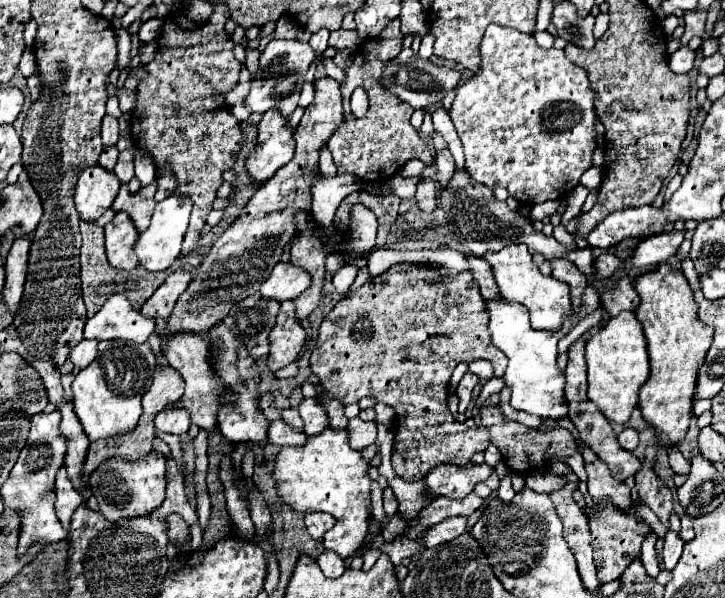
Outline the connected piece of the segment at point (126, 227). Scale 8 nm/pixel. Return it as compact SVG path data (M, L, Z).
M116 213L114 219L104 227L106 229L106 255L112 267L116 269L134 269L138 267L136 253L132 249L138 229L128 213Z

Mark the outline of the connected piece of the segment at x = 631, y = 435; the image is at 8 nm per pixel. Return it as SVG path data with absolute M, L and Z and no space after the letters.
M624 429L624 431L618 435L618 443L622 445L622 449L634 451L634 449L638 447L638 431L634 431L634 429Z

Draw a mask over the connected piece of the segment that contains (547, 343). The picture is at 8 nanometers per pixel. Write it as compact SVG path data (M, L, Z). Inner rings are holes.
M486 301L486 309L490 313L490 333L492 345L496 345L510 359L508 369L504 373L506 385L512 389L512 407L526 411L530 415L538 415L544 419L560 421L568 417L568 401L564 399L566 377L564 371L558 369L558 342L572 325L576 325L576 317L572 315L564 329L560 331L536 331L530 327L530 319L526 309L520 309L520 303L502 301Z

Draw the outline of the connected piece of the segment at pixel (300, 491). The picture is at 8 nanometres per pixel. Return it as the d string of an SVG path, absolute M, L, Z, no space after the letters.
M328 427L324 433L310 437L302 447L284 447L276 459L274 477L278 483L278 493L294 511L324 511L338 519L335 526L325 534L322 543L328 551L334 551L346 559L360 549L372 519L372 479L368 469L370 461L366 461L360 451L350 447L348 431Z

